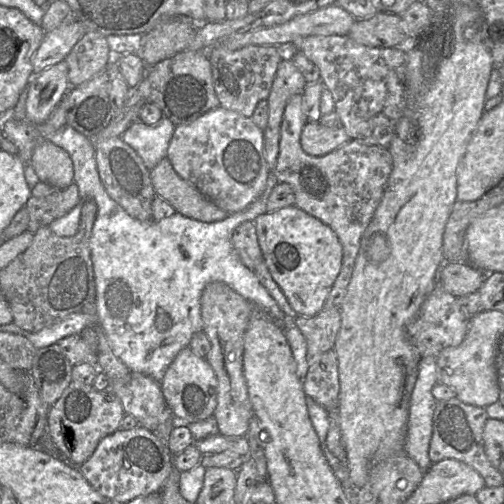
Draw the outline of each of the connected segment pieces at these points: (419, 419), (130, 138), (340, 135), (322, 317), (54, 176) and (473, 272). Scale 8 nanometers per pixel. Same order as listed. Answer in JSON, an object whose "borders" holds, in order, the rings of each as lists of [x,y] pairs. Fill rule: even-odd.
{"borders":[[[[422,357],[411,393],[404,450],[425,473],[432,462],[429,446],[433,433],[433,415],[437,404],[432,388],[438,382],[436,357]]],[[[165,116],[153,126],[136,120],[120,137],[136,151],[150,171],[167,156],[168,146],[175,127]]],[[[308,121],[301,133],[302,149],[309,155],[322,156],[349,142],[343,127],[331,128],[320,122]]],[[[323,308],[315,316],[298,315],[293,320],[307,342],[308,366],[326,351],[333,349],[341,326],[340,308]]],[[[48,140],[35,146],[29,163],[42,183],[66,188],[73,182],[74,167],[70,156]]],[[[444,262],[439,270],[438,282],[455,297],[476,292],[486,274],[467,262]]]]}

